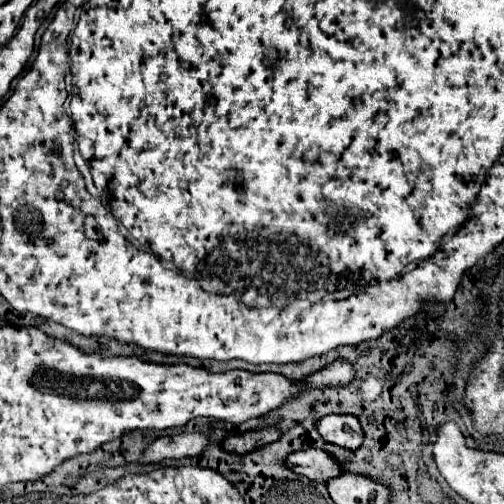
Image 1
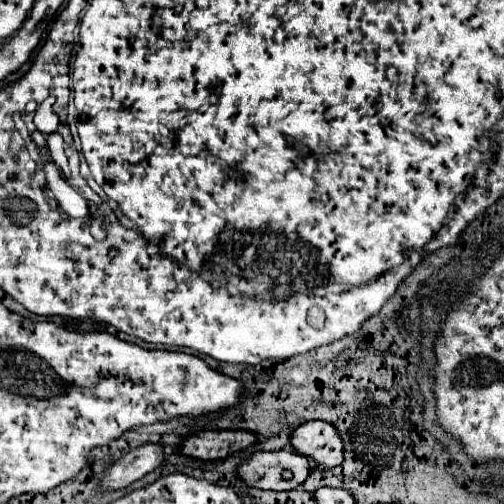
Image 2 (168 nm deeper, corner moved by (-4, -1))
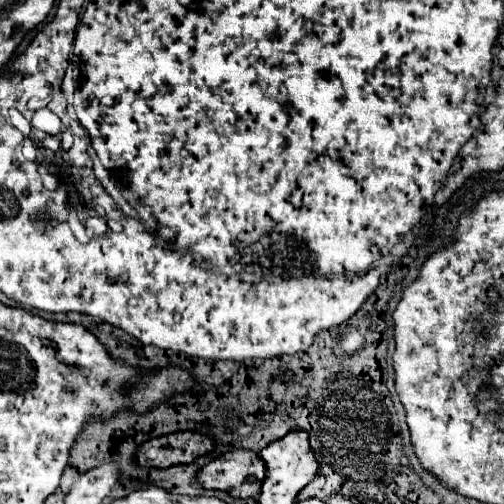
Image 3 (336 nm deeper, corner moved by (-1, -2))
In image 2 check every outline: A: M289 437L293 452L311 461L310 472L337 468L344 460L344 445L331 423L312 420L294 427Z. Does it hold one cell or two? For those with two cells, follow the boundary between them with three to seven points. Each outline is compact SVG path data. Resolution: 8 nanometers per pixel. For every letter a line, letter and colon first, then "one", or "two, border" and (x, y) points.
A: one

